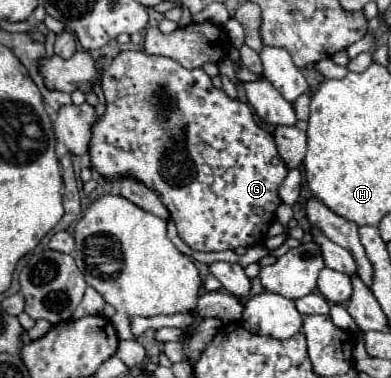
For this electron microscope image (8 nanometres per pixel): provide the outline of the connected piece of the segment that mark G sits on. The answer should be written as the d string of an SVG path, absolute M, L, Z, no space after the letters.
M142 50L120 52L116 60L124 60L126 68L124 72L106 70L102 74L102 78L114 78L116 98L108 94L106 112L92 124L90 168L108 182L128 176L156 192L170 210L180 238L192 250L212 252L260 244L274 222L274 212L280 206L278 186L288 174L270 132L256 126L246 104L230 100L224 90L216 90L202 68L188 70L172 58L150 56Z

